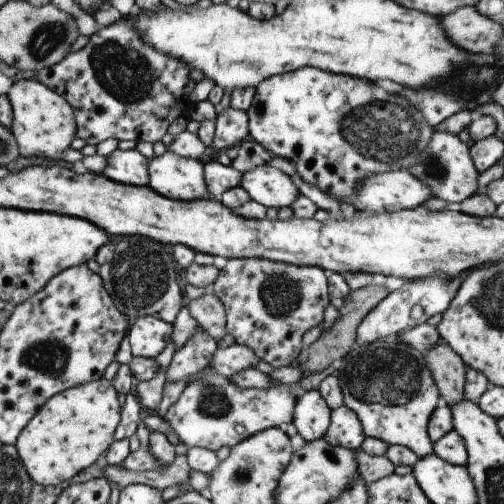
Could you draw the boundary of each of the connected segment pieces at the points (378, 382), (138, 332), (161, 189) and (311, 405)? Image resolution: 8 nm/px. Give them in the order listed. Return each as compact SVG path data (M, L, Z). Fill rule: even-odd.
M395 335L360 347L353 342L341 358L336 379L343 405L355 413L365 437L407 447L418 459L433 453L426 428L440 399L422 352L397 342Z
M147 315L129 321L125 335L133 357L154 359L170 342L172 326Z
M165 151L148 164L148 187L174 201L211 198L204 183L203 163L198 159L177 156Z
M317 390L297 397L292 412L292 423L303 440L310 443L322 438L327 430L330 408Z

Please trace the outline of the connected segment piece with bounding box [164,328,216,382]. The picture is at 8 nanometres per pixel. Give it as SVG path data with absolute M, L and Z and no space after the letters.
M199 328L179 350L172 354L172 359L165 369L167 382L184 380L199 374L207 368L211 355L216 349L216 342Z

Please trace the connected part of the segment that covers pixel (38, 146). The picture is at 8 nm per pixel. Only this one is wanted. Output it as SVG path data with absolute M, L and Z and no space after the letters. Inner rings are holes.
M36 79L14 82L5 94L12 108L12 123L9 129L16 140L20 156L41 157L49 162L61 160L76 136L76 124L69 103Z

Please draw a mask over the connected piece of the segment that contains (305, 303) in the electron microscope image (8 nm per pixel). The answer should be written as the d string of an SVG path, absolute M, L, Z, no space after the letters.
M255 257L228 258L225 266L218 270L215 282L210 284L208 289L221 301L221 304L223 305L226 318L226 332L231 334L233 340L235 340L235 344L250 348L258 360L263 360L263 362L266 362L271 368L289 367L295 364L297 355L303 346L301 343L303 332L305 332L307 328L311 328L311 326L321 326L324 317L323 311L325 310L325 307L329 305L329 298L327 297L327 281L323 275L323 270L319 267L313 267L311 265L298 267L279 261L270 261Z

